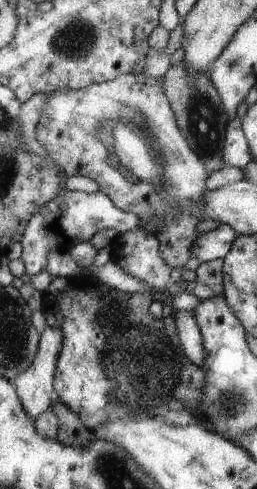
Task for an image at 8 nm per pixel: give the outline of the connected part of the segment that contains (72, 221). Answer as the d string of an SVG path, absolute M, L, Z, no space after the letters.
M65 189L40 209L27 227L21 242L23 246L21 258L25 261L26 272L33 276L48 270L48 256L51 249L83 244L102 228L114 228L118 234L126 233L139 227L139 223L140 218L135 213L121 210L103 191L95 193Z

